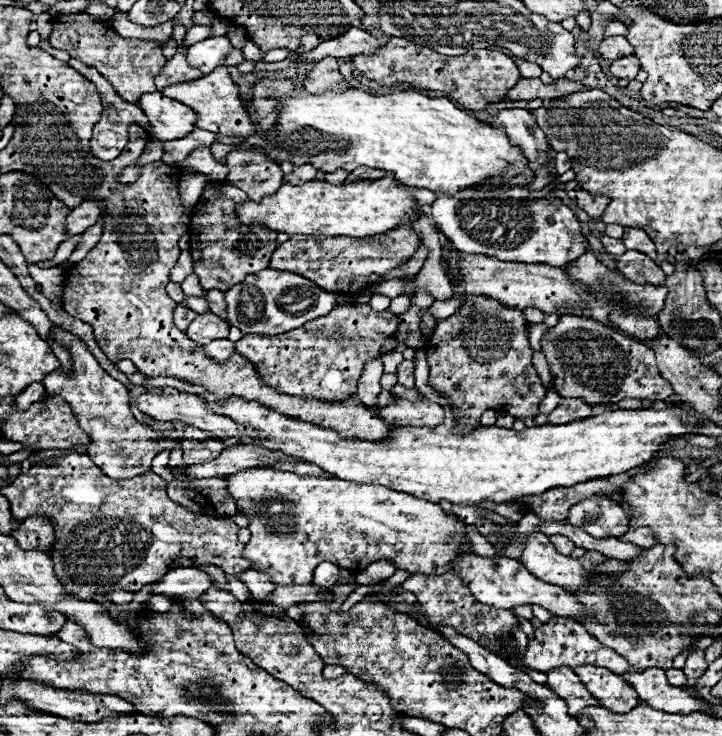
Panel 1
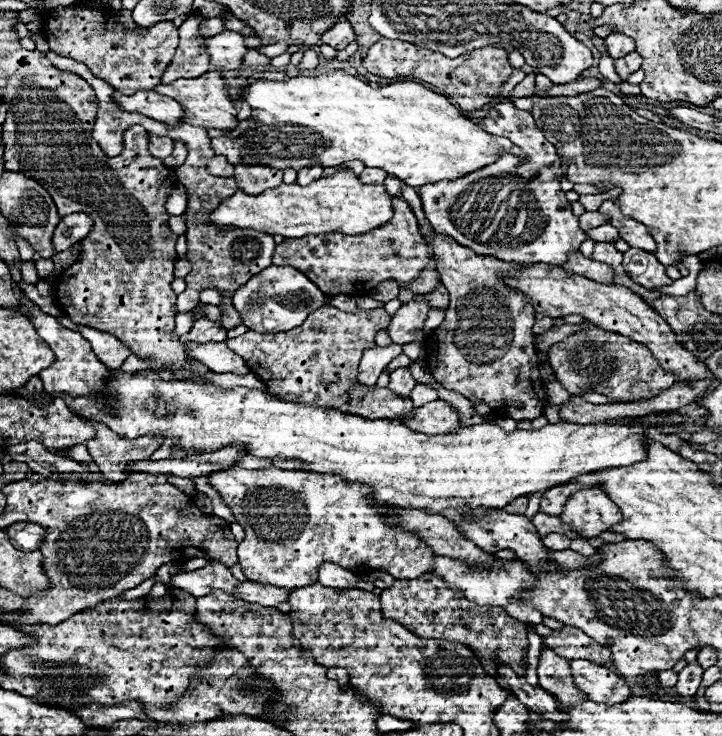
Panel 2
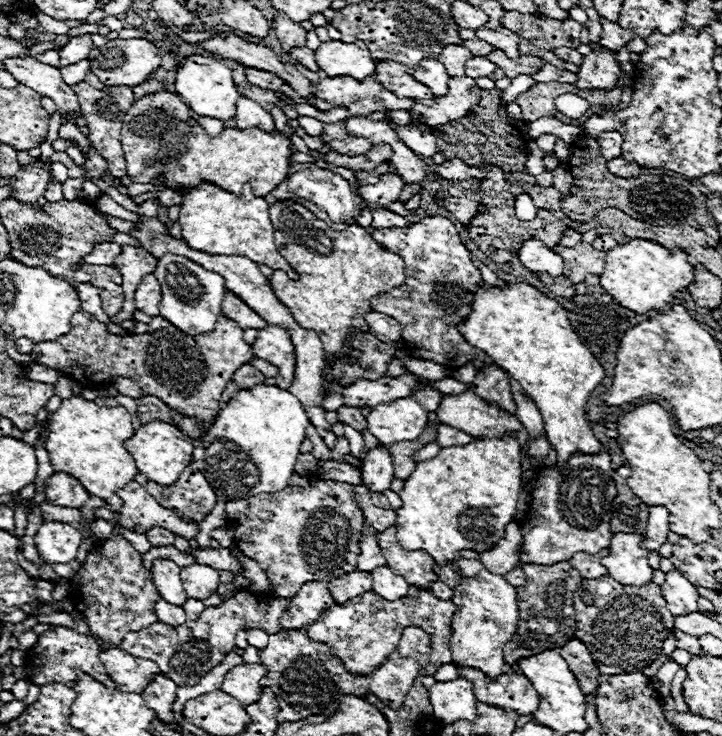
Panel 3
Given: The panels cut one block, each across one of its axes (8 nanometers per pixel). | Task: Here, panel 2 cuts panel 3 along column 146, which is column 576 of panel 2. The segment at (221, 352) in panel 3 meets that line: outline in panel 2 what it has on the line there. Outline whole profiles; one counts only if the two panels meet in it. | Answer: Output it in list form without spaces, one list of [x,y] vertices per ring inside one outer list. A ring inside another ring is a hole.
[[[598,326],[584,328],[568,336],[562,342],[552,344],[548,350],[548,362],[554,370],[556,380],[570,392],[570,394],[584,394],[588,390],[606,394],[610,400],[618,402],[632,402],[642,398],[652,398],[664,392],[674,384],[674,374],[668,374],[654,362],[652,352],[638,342],[628,340],[616,332],[602,330]]]

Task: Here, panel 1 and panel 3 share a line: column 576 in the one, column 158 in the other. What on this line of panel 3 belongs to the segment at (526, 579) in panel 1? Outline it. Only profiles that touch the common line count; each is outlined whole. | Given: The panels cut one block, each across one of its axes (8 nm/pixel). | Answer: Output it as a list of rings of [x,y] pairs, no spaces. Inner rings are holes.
[[[158,600],[156,602],[156,616],[160,622],[168,624],[168,626],[182,626],[186,622],[186,614],[180,606],[174,606],[174,604],[168,604],[166,600]]]

